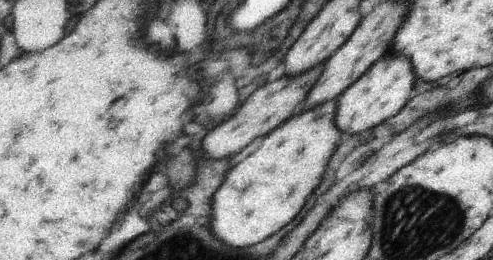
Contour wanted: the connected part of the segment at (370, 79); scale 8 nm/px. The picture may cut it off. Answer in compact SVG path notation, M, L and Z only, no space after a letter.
M384 56L382 62L378 62L368 74L350 86L346 94L338 98L338 128L342 128L346 134L363 134L364 137L366 132L374 130L378 124L386 123L388 118L396 116L408 104L414 92L414 82L416 76L408 58Z

